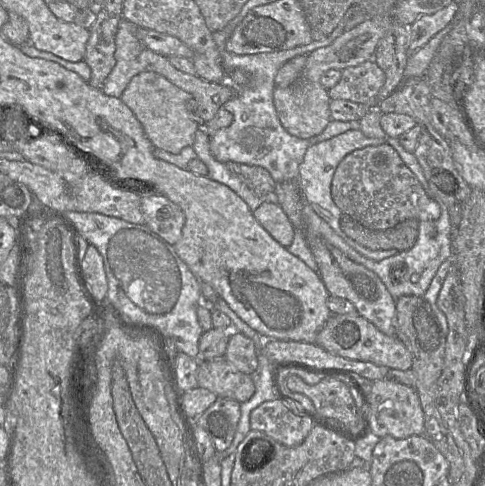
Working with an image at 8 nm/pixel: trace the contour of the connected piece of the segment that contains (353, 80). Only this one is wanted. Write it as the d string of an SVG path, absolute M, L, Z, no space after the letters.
M373 60L342 70L339 82L328 90L331 100L343 99L371 104L385 84L385 74Z

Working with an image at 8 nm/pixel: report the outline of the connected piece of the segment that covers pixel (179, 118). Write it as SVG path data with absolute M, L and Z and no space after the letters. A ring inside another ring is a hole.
M143 71L134 76L120 99L136 116L143 126L147 138L157 149L161 149L172 154L179 154L183 148L192 146L195 134L201 128L201 124L196 119L192 111L191 95L155 72Z

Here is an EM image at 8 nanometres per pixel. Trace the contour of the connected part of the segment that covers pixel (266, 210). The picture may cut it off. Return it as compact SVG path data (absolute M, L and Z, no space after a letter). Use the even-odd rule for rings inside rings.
M264 202L253 216L278 243L285 248L291 245L296 230L279 204Z

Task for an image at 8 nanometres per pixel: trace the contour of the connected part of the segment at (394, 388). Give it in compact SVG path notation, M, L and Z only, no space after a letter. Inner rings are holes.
M391 378L375 380L368 394L368 403L368 432L371 431L379 438L392 436L396 439L405 439L412 435L423 435L424 412L414 387L401 384Z

